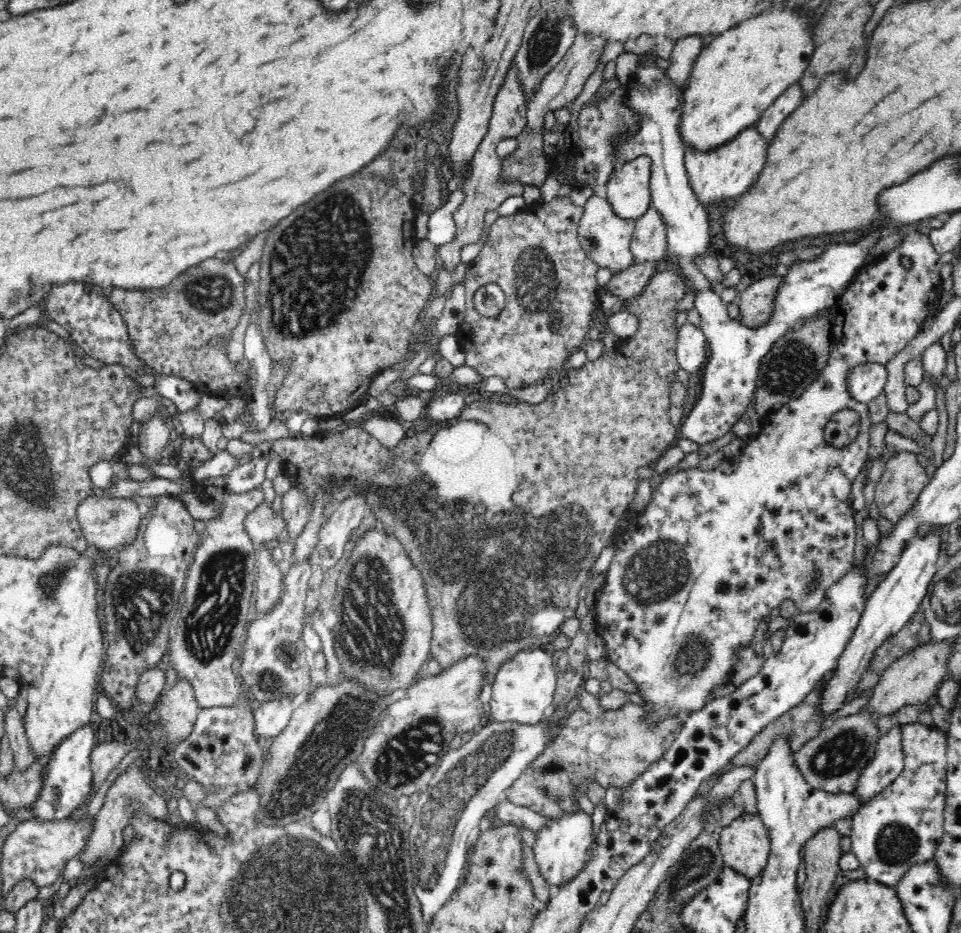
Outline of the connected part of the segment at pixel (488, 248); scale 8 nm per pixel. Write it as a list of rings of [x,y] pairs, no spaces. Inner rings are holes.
[[[569,194],[568,196],[556,195],[552,200],[548,200],[548,202],[532,200],[532,202],[527,203],[523,209],[514,214],[505,217],[497,217],[497,220],[491,226],[489,237],[485,245],[482,247],[479,255],[467,265],[467,272],[465,274],[467,309],[465,310],[463,321],[458,328],[458,332],[456,333],[461,351],[466,357],[465,365],[476,369],[476,371],[480,372],[484,377],[498,376],[509,389],[530,387],[531,385],[535,385],[535,382],[538,382],[538,380],[546,379],[548,376],[557,380],[566,374],[568,360],[571,355],[578,350],[583,340],[586,340],[587,333],[591,333],[592,328],[589,326],[588,318],[590,318],[590,315],[588,315],[588,312],[590,312],[592,304],[596,303],[597,292],[600,288],[600,286],[596,285],[596,274],[599,269],[598,265],[587,258],[579,241],[579,226],[584,214],[585,207],[576,206],[576,204],[572,202],[572,197]],[[492,282],[501,285],[501,288],[505,291],[506,304],[503,311],[496,318],[485,318],[480,315],[472,305],[473,292],[481,285]]]

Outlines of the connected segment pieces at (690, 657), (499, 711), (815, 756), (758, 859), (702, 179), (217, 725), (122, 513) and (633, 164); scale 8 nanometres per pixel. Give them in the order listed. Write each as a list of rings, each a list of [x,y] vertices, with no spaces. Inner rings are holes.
[[[910,231],[905,236],[904,241],[899,247],[888,251],[875,262],[869,263],[866,268],[860,271],[854,280],[846,287],[846,290],[839,296],[838,300],[831,307],[832,320],[832,344],[830,355],[827,358],[826,367],[819,373],[819,376],[811,382],[810,385],[800,393],[798,398],[781,406],[773,412],[764,413],[760,419],[761,430],[754,435],[758,436],[751,440],[749,437],[738,438],[746,446],[740,450],[738,458],[725,459],[721,465],[709,470],[686,469],[677,473],[666,475],[666,478],[660,483],[656,490],[651,490],[649,494],[650,502],[645,506],[644,512],[636,518],[628,528],[626,534],[616,536],[615,553],[611,560],[606,579],[606,584],[596,606],[597,609],[597,629],[605,643],[606,658],[612,661],[626,675],[628,682],[634,685],[634,692],[640,697],[642,706],[643,724],[647,730],[656,730],[662,723],[668,720],[681,722],[680,716],[684,714],[693,715],[701,711],[704,707],[710,706],[716,699],[714,692],[724,688],[731,682],[733,668],[740,660],[741,652],[750,647],[751,640],[754,639],[758,624],[774,608],[778,608],[783,600],[792,600],[796,605],[797,612],[813,613],[816,612],[825,602],[829,588],[836,583],[840,583],[845,574],[848,574],[854,568],[854,543],[856,538],[855,512],[850,506],[849,493],[851,484],[861,470],[864,456],[870,448],[869,430],[872,423],[870,409],[866,402],[854,399],[854,394],[850,393],[850,378],[862,364],[881,363],[886,365],[893,360],[898,352],[901,352],[909,340],[912,340],[918,331],[923,327],[925,320],[937,314],[940,311],[940,297],[942,296],[942,279],[940,278],[940,268],[942,268],[941,253],[935,250],[931,243],[929,235]],[[910,260],[910,266],[904,266],[902,262]],[[843,408],[851,408],[857,411],[861,416],[861,431],[857,439],[850,443],[848,447],[841,449],[829,445],[824,441],[824,429],[832,415]],[[815,562],[817,568],[822,572],[821,583],[815,593],[806,595],[806,580],[808,580],[808,570],[811,563]]]
[[[543,648],[520,650],[502,660],[488,688],[489,706],[494,721],[535,725],[542,722],[553,704],[557,685],[557,670],[552,656]]]
[[[872,707],[842,716],[825,727],[819,729],[818,735],[810,739],[796,752],[797,763],[802,774],[816,788],[824,788],[828,792],[850,792],[857,790],[861,780],[861,772],[874,760],[881,742],[882,732],[878,728],[880,713]]]
[[[740,812],[740,815],[722,830],[719,846],[724,865],[736,875],[742,876],[748,883],[766,870],[773,850],[770,830],[766,828],[765,821],[759,813]]]
[[[754,126],[745,128],[730,143],[709,152],[708,155],[693,154],[686,152],[684,157],[686,175],[690,183],[690,190],[694,198],[702,207],[710,208],[714,204],[734,200],[754,188],[768,162],[769,154],[768,140],[763,139]]]
[[[240,684],[240,686],[241,690],[236,694],[236,698],[232,700],[232,704],[220,704],[220,706],[212,709],[201,709],[192,734],[186,740],[174,746],[174,752],[172,752],[178,766],[190,779],[198,782],[204,788],[206,796],[200,803],[202,807],[214,810],[220,808],[234,793],[247,791],[256,783],[263,750],[253,733],[254,710],[250,707],[248,687],[244,684]]]
[[[109,496],[101,498],[90,497],[80,504],[77,510],[79,523],[82,532],[85,534],[87,541],[93,549],[109,550],[126,545],[132,538],[136,537],[136,532],[139,527],[139,519],[143,510],[130,499],[116,499]]]
[[[645,156],[622,163],[606,180],[606,198],[612,212],[621,219],[637,219],[651,202],[650,160]]]

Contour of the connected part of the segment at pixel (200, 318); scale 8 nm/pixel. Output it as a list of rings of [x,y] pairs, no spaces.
[[[210,258],[202,264],[194,266],[194,270],[182,274],[170,284],[158,290],[127,291],[114,289],[109,296],[110,302],[124,317],[128,338],[130,339],[131,352],[140,362],[148,365],[158,373],[172,376],[180,380],[186,380],[201,384],[205,391],[213,392],[213,389],[226,387],[226,391],[243,396],[248,394],[248,364],[233,366],[227,360],[225,350],[211,348],[206,343],[210,334],[216,334],[220,330],[233,330],[240,318],[240,312],[244,308],[244,277],[231,262]]]

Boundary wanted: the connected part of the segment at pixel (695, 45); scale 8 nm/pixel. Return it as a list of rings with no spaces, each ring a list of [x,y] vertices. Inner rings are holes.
[[[684,36],[678,38],[674,44],[674,52],[671,54],[670,64],[667,73],[680,86],[688,79],[692,65],[704,48],[706,36]]]

